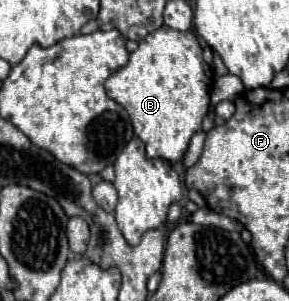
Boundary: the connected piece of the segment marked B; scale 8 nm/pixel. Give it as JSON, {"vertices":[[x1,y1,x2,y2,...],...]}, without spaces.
{"vertices":[[161,26,159,30,147,34,139,42,137,50,129,56,129,62,123,68,115,70,107,78,105,88,107,88,109,98,119,102,127,110,131,124,135,128,135,136,145,142,147,156,149,158,165,158,165,160,175,164,177,160,181,160,185,156,191,136,197,130,201,130,201,122,209,110,211,80,213,78,205,68,203,50,201,50,195,34,191,30,179,32,179,30,173,30,169,26]]}

